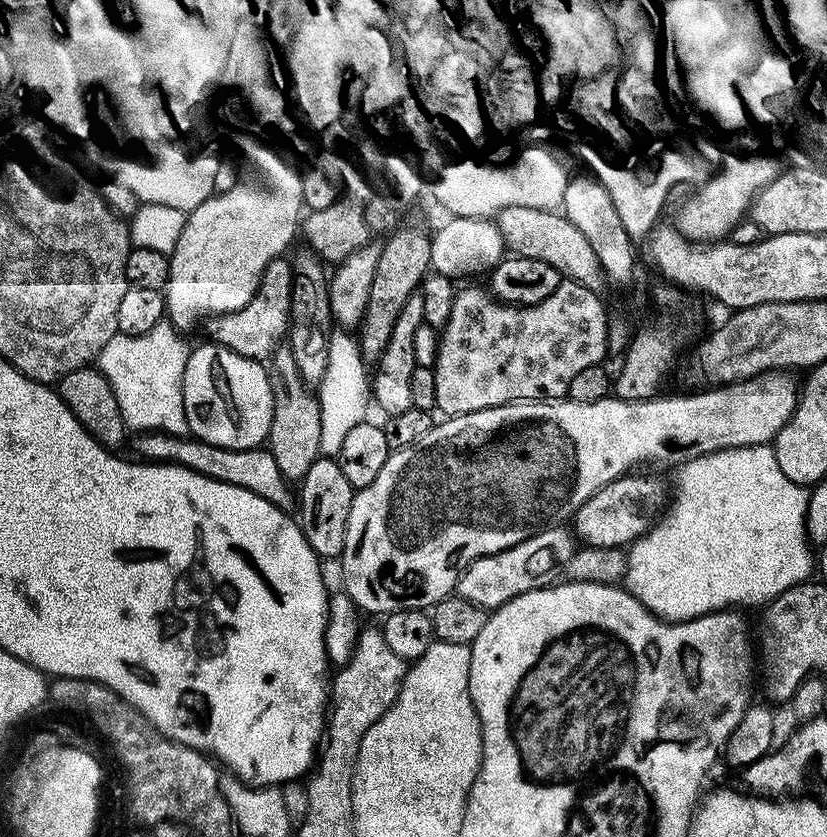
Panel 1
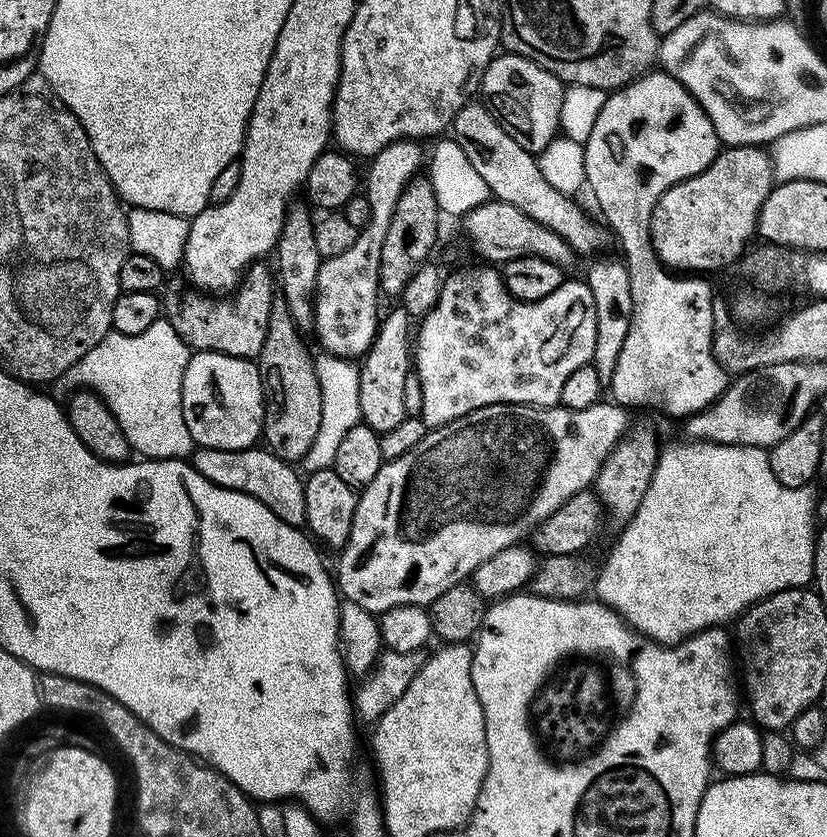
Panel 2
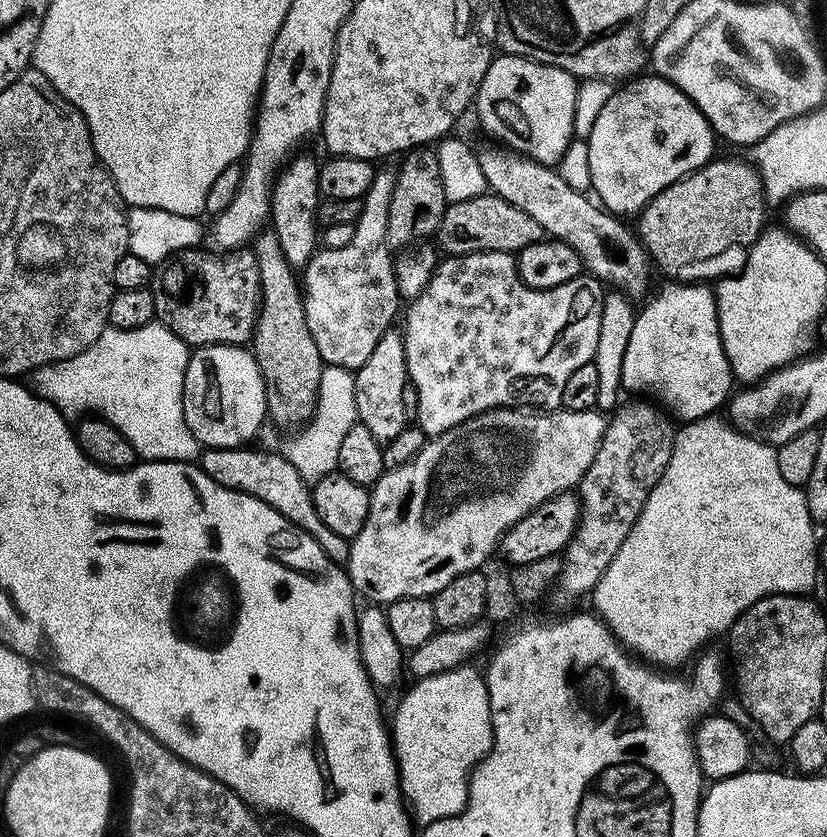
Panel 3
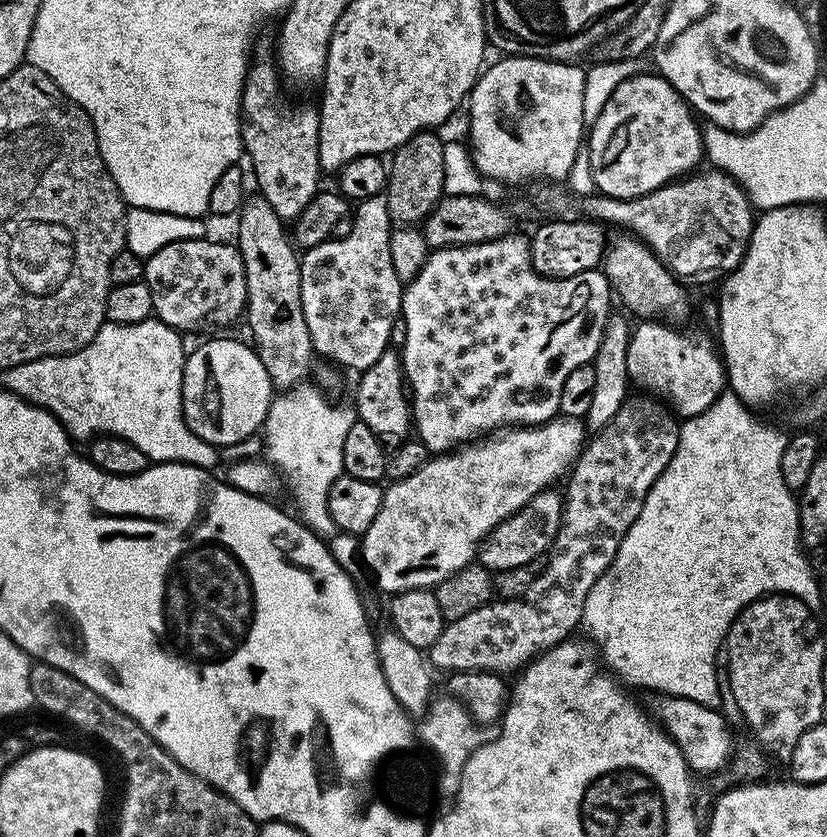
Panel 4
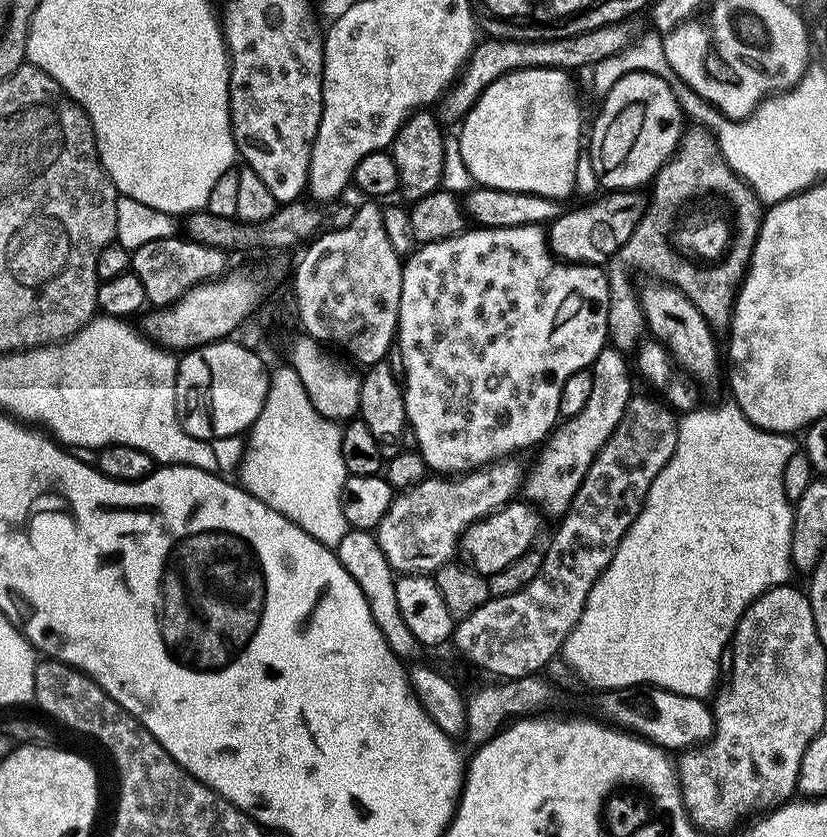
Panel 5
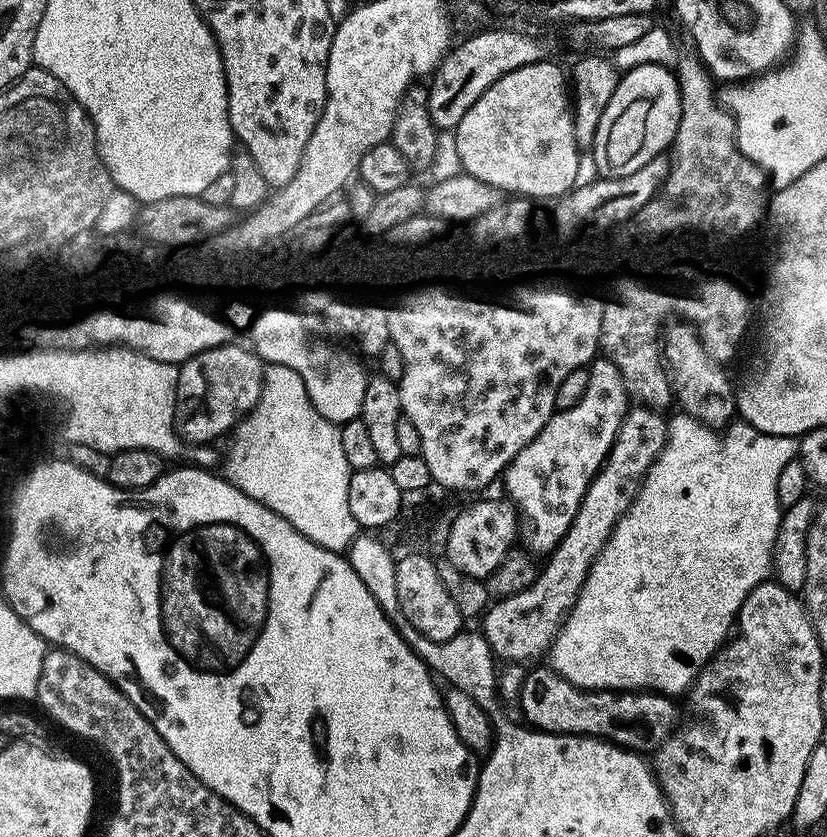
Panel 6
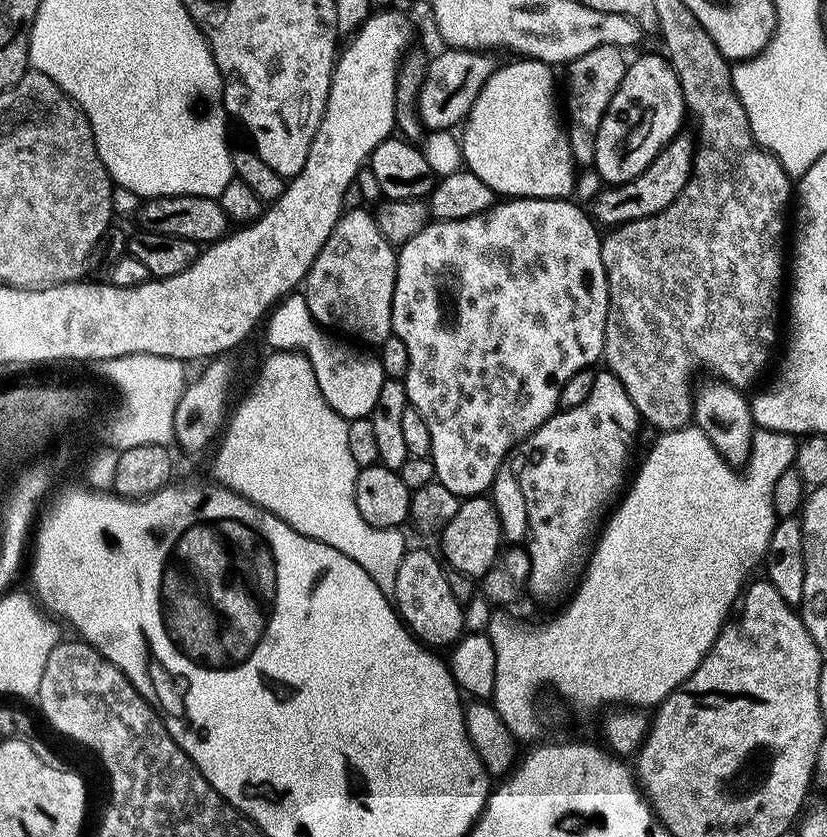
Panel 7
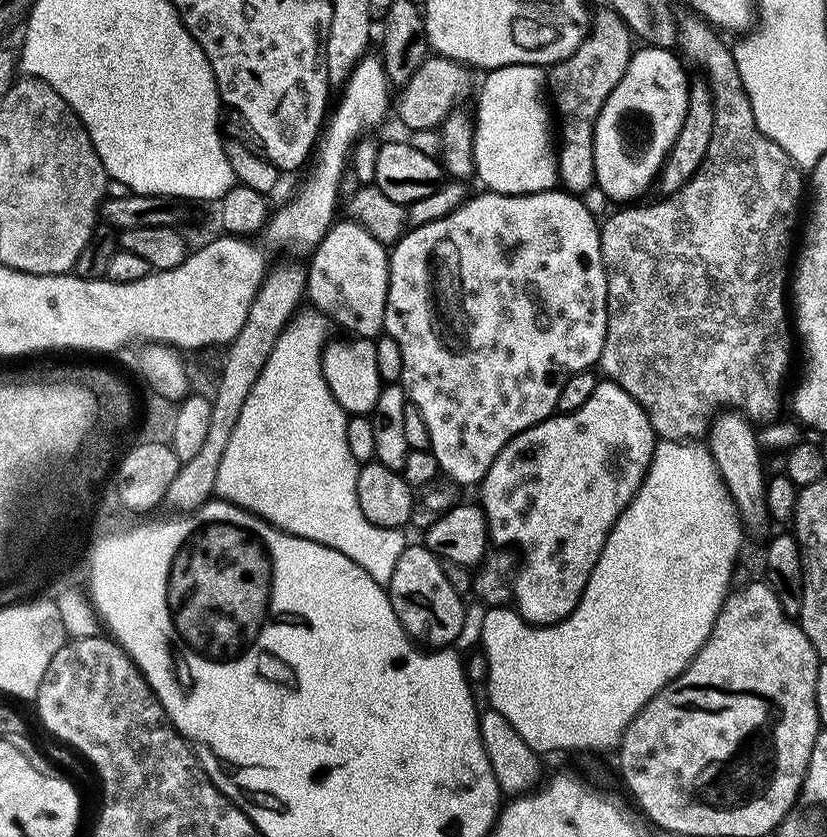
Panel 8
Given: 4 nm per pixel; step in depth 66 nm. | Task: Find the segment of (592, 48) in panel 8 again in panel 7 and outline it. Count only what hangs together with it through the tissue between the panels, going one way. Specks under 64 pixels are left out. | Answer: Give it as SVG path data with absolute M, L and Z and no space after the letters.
M602 45L589 53L582 54L577 60L567 65L568 70L568 116L566 112L566 131L568 133L568 145L572 151L572 159L577 165L592 166L596 162L596 143L598 142L598 130L602 126L602 118L608 112L610 102L618 90L626 71L625 53L614 45Z

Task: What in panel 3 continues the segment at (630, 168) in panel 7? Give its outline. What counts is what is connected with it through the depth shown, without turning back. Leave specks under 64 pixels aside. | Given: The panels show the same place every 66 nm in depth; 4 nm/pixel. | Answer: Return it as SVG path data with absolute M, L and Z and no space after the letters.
M648 74L643 78L629 79L613 91L595 119L586 143L590 154L590 188L593 193L596 191L595 199L617 217L629 218L628 216L635 217L666 186L698 171L713 159L715 152L712 151L718 145L718 137L702 110L698 110L698 106L687 94L663 76Z

